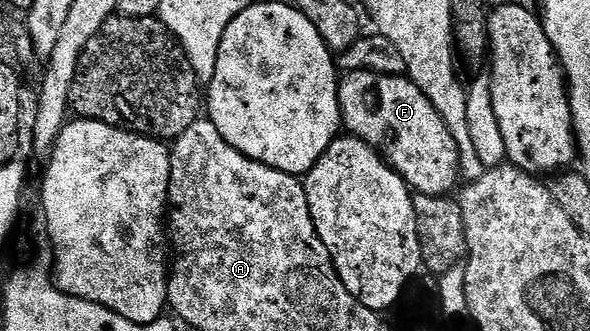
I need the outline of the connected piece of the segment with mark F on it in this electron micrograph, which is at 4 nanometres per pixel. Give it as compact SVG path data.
M351 70L340 79L336 95L341 101L344 129L352 137L360 138L362 142L373 147L418 195L448 195L445 193L457 182L457 169L461 166L463 155L457 149L457 142L447 128L445 119L412 78L399 74L378 74L371 70Z

